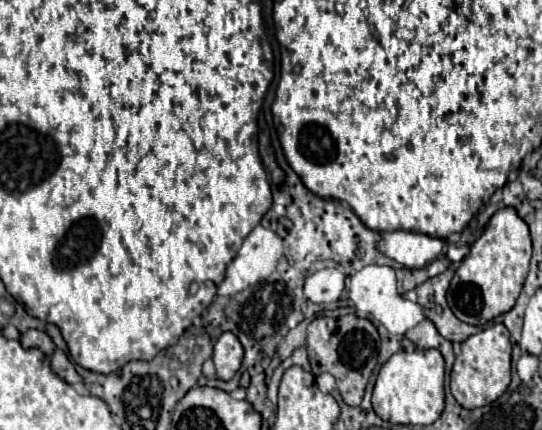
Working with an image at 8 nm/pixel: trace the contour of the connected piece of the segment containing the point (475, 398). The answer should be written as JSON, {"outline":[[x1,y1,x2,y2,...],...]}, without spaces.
{"outline":[[495,323,493,327,471,335,461,343,461,353,455,359,451,371,451,393,465,409,475,409,493,403,497,397,505,393,511,381,511,341,509,331,503,323]]}

